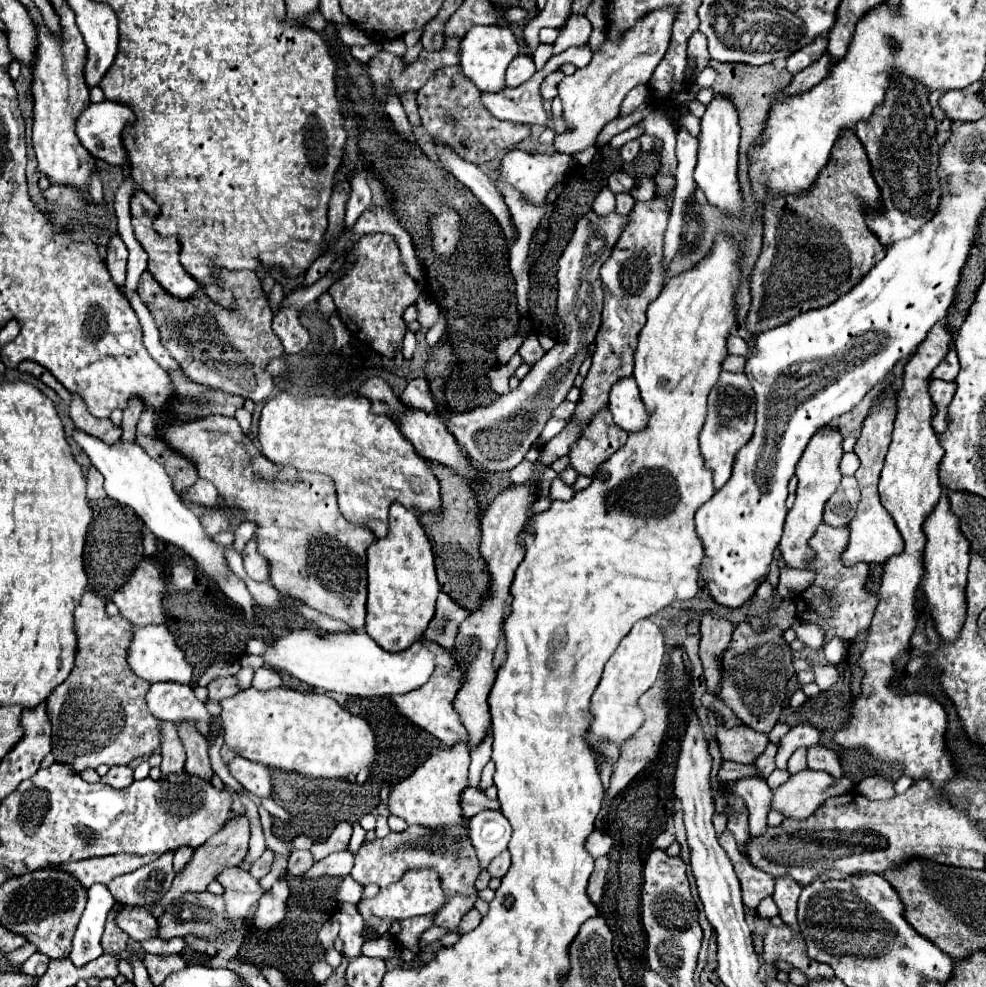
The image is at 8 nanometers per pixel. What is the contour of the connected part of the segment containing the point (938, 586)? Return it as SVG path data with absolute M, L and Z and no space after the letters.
M942 493L940 501L932 509L932 515L924 519L924 535L926 535L926 545L924 545L924 579L922 587L928 597L928 607L926 611L936 619L938 631L944 639L952 641L960 633L960 623L964 623L966 607L964 607L964 587L966 587L966 575L968 575L968 551L970 543L960 531L960 521L958 517L950 511L948 495Z

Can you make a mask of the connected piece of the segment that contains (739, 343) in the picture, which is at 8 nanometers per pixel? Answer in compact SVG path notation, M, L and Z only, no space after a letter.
M728 335L726 351L728 351L730 355L742 355L742 357L746 357L750 349L748 349L748 343L746 343L744 339L740 339L740 337L736 337L736 335Z

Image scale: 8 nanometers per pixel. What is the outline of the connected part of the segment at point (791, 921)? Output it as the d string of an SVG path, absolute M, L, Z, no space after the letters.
M776 879L776 891L774 891L774 901L780 909L780 917L786 925L792 925L792 929L796 933L800 933L798 929L798 921L796 921L796 901L800 897L802 887L798 883L792 883L792 879Z

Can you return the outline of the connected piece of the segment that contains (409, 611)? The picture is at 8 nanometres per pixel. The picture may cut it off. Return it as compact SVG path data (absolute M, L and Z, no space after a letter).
M394 503L390 507L390 533L384 539L378 539L368 549L368 617L366 617L366 633L384 649L390 653L400 653L408 649L414 641L418 641L430 619L434 617L436 609L436 597L440 593L438 581L436 581L436 567L434 567L434 555L430 541L418 521L418 517L408 511L406 507Z

